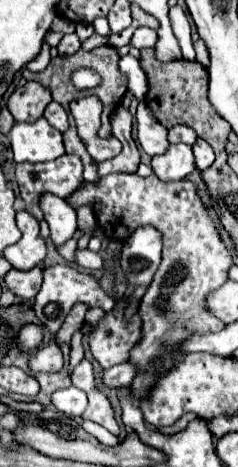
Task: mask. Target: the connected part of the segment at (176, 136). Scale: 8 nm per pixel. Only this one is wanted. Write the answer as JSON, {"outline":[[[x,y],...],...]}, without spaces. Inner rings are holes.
{"outline":[[[176,125],[168,131],[168,141],[170,143],[186,143],[186,145],[194,145],[198,139],[196,131],[192,131],[188,125]]]}

